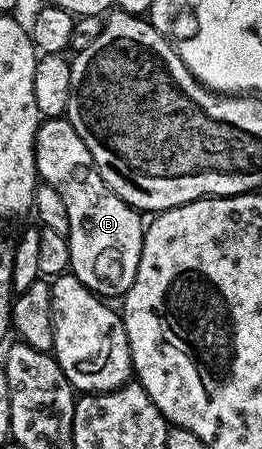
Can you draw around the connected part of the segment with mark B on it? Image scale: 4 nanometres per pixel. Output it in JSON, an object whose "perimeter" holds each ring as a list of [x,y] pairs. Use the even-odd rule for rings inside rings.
{"perimeter":[[[50,117],[40,122],[40,130],[36,136],[36,172],[39,180],[46,185],[52,185],[54,191],[58,191],[62,195],[62,203],[66,203],[66,219],[68,220],[68,264],[70,272],[86,286],[89,291],[96,294],[101,299],[112,299],[108,297],[123,298],[128,288],[134,283],[134,275],[138,275],[138,259],[142,255],[142,243],[144,242],[145,222],[140,222],[141,214],[132,206],[120,198],[113,189],[109,189],[106,182],[102,179],[102,175],[96,170],[96,166],[92,163],[90,151],[86,151],[86,143],[82,143],[82,139],[78,139],[78,131],[74,131],[74,127],[64,117]]]}

